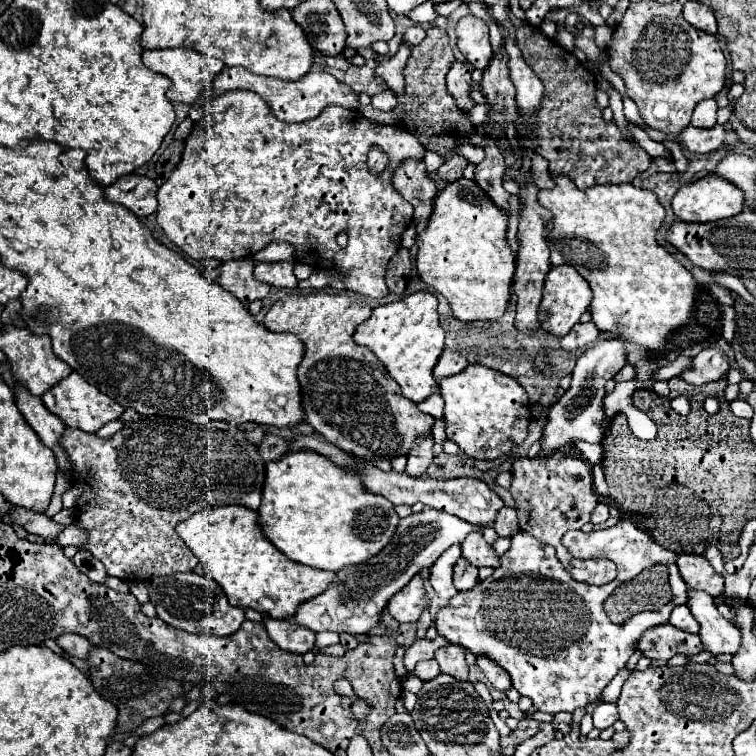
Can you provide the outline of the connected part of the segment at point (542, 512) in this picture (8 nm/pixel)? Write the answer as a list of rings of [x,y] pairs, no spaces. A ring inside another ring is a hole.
[[[563,451],[547,459],[541,457],[517,459],[513,463],[511,473],[513,483],[509,491],[517,503],[517,517],[521,531],[533,533],[533,537],[553,545],[555,549],[563,549],[561,545],[563,533],[569,529],[581,529],[581,525],[589,521],[591,511],[599,503],[593,491],[591,465],[577,457],[567,457]]]

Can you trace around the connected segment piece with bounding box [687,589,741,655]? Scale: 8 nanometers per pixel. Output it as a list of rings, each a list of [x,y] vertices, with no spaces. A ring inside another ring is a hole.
[[[689,589],[687,607],[701,625],[699,635],[705,651],[719,655],[719,653],[735,653],[739,649],[741,645],[739,629],[729,619],[721,617],[709,593],[701,589]]]

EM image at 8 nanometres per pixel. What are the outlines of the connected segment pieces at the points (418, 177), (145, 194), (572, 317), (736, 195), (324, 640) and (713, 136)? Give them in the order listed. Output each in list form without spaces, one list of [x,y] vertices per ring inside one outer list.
[[[403,161],[393,173],[393,187],[413,205],[413,219],[417,223],[429,219],[437,185],[429,179],[423,161]]]
[[[125,175],[119,177],[113,185],[103,187],[105,199],[115,201],[131,209],[137,217],[147,217],[157,211],[157,185],[143,175]]]
[[[561,265],[561,267],[551,267],[551,271],[545,277],[545,287],[543,287],[543,299],[539,305],[539,325],[543,331],[563,337],[571,331],[575,323],[579,323],[581,313],[589,309],[591,303],[591,289],[587,281],[571,267],[571,265]]]
[[[707,175],[683,185],[673,197],[673,213],[687,223],[707,223],[733,217],[743,211],[743,193],[731,181]]]
[[[317,633],[315,635],[315,647],[321,649],[321,647],[327,647],[327,645],[335,645],[339,643],[339,635],[337,633]]]
[[[693,125],[685,127],[677,141],[681,147],[689,149],[691,153],[711,153],[721,147],[725,139],[725,129],[721,125],[715,125],[713,129],[697,129]]]

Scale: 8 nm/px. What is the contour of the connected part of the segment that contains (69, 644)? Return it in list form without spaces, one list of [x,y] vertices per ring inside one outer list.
[[[61,633],[61,637],[57,637],[55,643],[63,651],[67,651],[69,655],[75,655],[75,657],[81,657],[81,659],[85,659],[89,655],[89,649],[91,649],[91,643],[87,641],[87,637],[73,635],[73,633]]]

